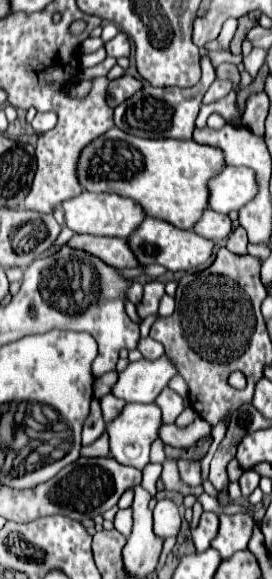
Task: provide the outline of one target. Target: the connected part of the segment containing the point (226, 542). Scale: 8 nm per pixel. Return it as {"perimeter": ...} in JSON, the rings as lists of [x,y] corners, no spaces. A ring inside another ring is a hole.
{"perimeter":[[[234,514],[234,516],[220,516],[220,530],[212,540],[212,548],[216,548],[222,560],[230,558],[234,552],[246,550],[248,540],[252,536],[254,520],[248,514]]]}

